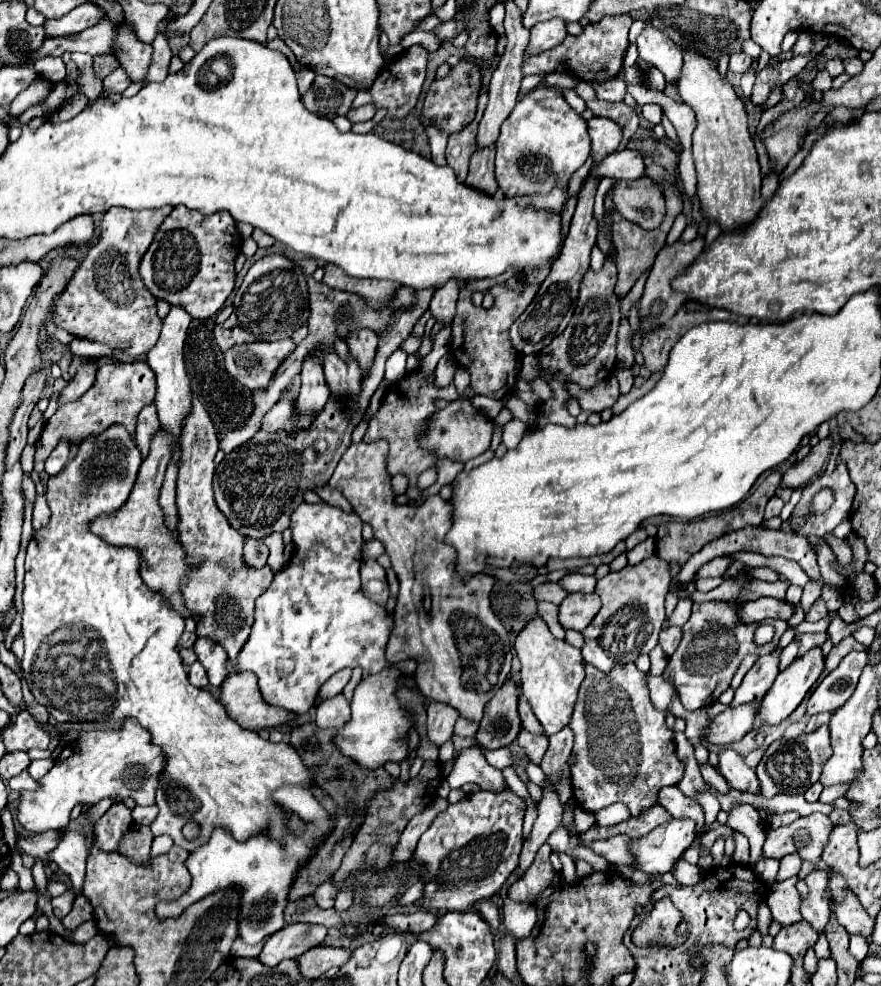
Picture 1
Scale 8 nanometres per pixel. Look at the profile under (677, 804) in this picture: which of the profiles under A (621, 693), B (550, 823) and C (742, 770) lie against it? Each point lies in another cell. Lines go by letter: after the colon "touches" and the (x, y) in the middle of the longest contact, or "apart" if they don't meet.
A: touches (662, 788)
B: apart
C: apart

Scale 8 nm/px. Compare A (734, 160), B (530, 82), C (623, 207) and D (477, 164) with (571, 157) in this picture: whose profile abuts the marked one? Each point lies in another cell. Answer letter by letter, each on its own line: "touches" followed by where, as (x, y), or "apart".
A: apart
B: touches (530, 90)
C: apart
D: touches (494, 169)

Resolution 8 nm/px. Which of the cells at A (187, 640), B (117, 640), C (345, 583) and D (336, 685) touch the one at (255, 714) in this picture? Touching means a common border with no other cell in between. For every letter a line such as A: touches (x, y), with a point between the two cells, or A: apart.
A: apart
B: touches (233, 719)
C: touches (263, 695)
D: apart

